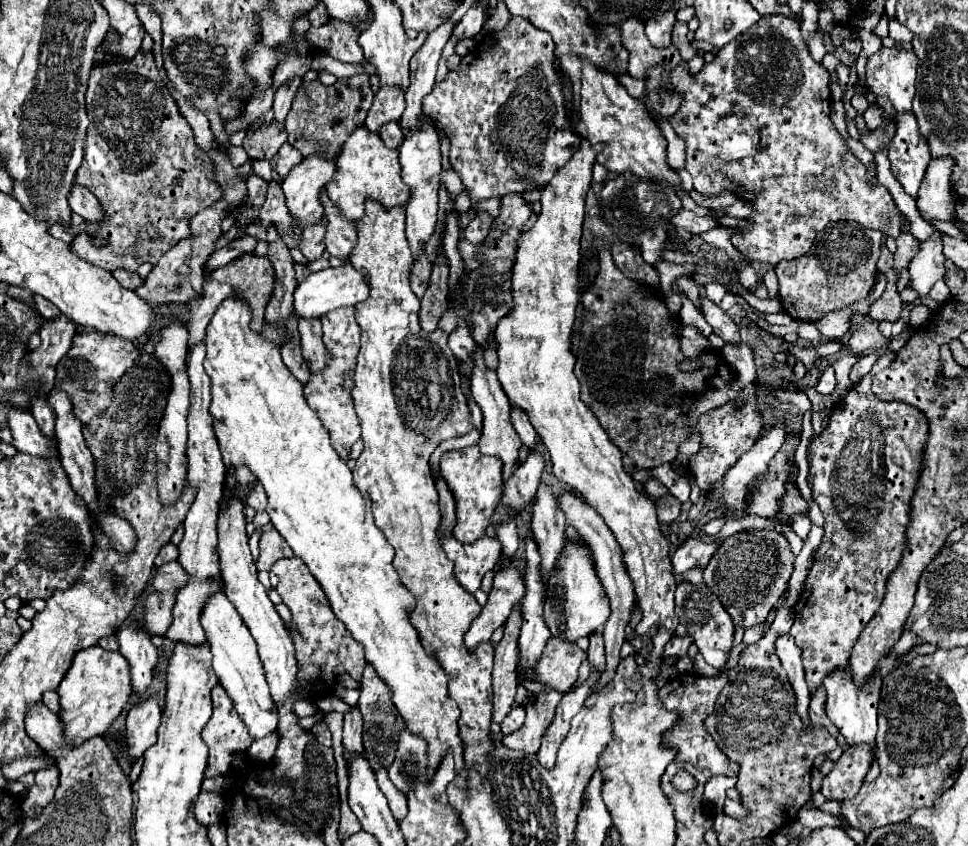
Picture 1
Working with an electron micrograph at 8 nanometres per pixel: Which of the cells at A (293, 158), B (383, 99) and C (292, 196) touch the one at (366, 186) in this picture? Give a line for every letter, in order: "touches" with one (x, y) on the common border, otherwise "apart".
A: apart
B: touches (368, 128)
C: touches (332, 175)

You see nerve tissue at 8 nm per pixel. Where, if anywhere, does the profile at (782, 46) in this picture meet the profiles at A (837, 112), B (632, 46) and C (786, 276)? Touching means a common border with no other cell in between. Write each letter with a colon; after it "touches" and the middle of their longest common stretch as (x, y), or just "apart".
A: touches (834, 123)
B: touches (672, 71)
C: touches (823, 229)

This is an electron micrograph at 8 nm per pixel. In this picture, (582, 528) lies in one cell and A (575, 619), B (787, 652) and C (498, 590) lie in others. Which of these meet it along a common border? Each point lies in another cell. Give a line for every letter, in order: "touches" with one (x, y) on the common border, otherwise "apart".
A: touches (600, 582)
B: apart
C: apart

